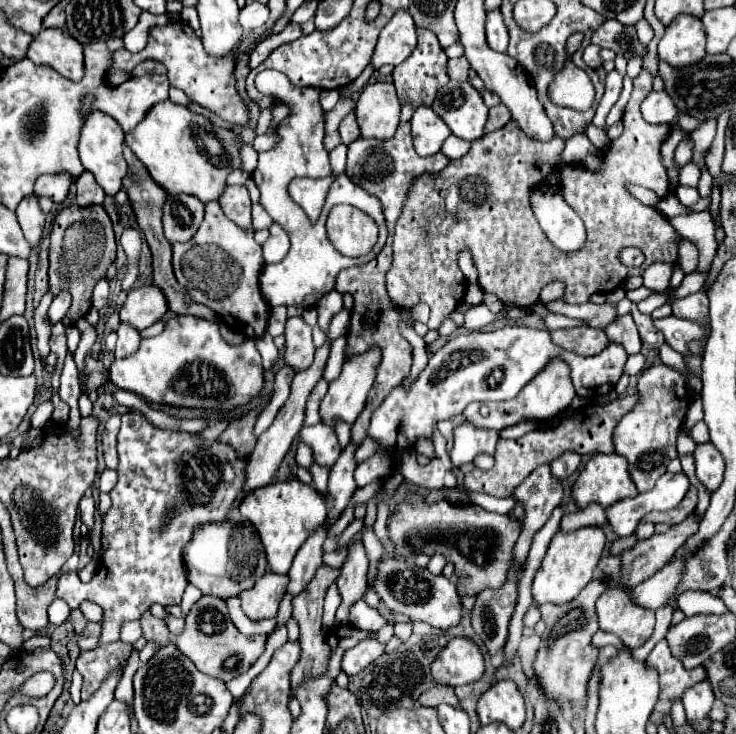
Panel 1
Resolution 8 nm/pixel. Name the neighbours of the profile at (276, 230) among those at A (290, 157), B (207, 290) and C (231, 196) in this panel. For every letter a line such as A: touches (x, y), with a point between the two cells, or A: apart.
A: touches (289, 241)
B: touches (262, 254)
C: apart

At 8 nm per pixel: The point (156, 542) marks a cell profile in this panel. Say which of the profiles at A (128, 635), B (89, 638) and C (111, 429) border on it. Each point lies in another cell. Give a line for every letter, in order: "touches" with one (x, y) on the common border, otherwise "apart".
A: touches (123, 624)
B: touches (99, 634)
C: touches (116, 447)

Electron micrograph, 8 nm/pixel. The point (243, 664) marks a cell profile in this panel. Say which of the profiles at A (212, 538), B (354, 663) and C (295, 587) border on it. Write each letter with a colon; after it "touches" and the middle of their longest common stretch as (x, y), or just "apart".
A: touches (213, 595)
B: apart
C: apart

